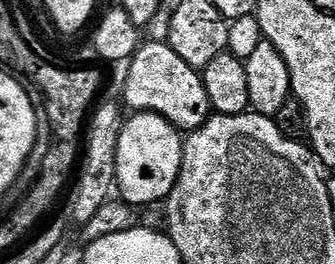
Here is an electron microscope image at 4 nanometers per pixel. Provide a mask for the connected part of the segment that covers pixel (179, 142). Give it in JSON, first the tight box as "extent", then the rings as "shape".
{"extent":[117,111,183,209],"shape":[[[152,111],[132,114],[121,129],[121,141],[117,141],[117,191],[122,202],[136,209],[143,209],[146,203],[162,204],[173,189],[181,173],[183,140],[178,127],[165,117]]]}

